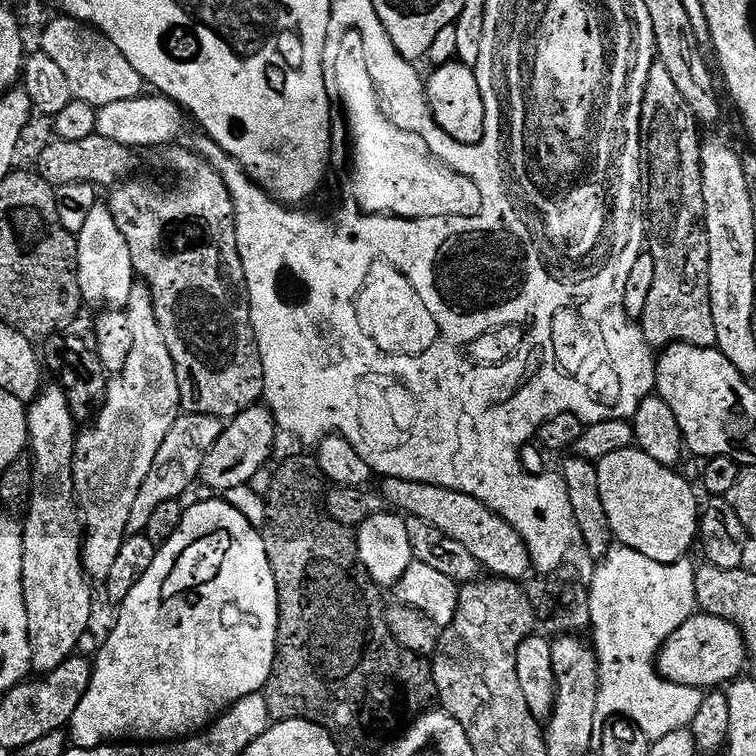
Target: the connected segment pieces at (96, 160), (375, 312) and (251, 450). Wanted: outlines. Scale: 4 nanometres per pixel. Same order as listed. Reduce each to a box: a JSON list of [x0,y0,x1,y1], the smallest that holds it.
[[38,135,137,190],[356,264,440,358],[199,407,278,494]]

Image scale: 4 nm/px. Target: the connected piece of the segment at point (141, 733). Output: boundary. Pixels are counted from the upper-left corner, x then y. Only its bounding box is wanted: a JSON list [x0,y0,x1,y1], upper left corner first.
[70,498,280,748]

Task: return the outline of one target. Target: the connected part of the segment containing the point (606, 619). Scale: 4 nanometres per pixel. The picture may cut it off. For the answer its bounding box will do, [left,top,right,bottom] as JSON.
[589,546,702,741]

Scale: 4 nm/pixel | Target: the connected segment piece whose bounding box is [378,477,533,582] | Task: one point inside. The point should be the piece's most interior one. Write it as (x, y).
(490, 539)

